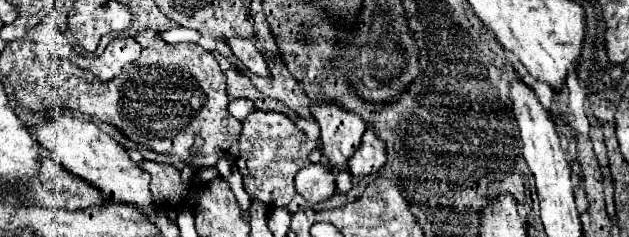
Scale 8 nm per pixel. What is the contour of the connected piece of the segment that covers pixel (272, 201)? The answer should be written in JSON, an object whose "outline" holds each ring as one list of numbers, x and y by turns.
{"outline":[[254,110,246,120,242,120,238,146,240,154,236,158,236,166,244,176,246,192,270,206,288,206,296,194,294,176,308,162,308,154,316,148,316,142,298,130,286,114]]}

